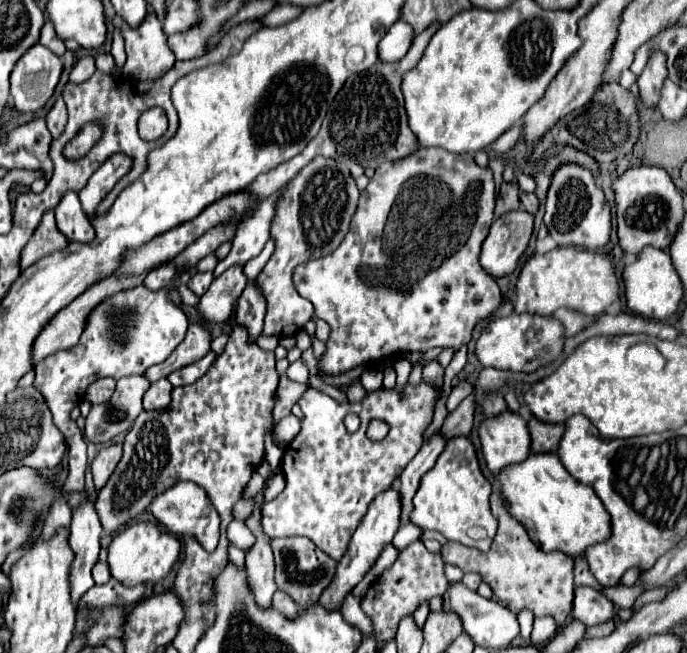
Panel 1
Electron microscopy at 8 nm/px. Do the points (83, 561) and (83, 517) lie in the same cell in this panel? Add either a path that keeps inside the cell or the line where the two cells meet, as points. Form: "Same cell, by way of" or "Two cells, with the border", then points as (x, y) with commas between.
Same cell, by way of (83, 539)

